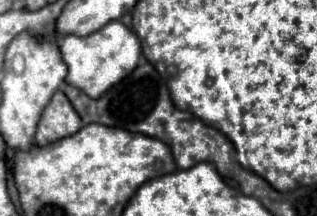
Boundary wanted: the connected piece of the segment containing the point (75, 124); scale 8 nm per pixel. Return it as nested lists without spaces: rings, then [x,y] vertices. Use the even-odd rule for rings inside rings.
[[[58,90],[52,96],[50,104],[46,106],[46,110],[38,122],[34,142],[38,146],[46,146],[46,144],[52,144],[52,142],[58,142],[62,138],[76,134],[80,128],[82,128],[80,116],[72,108],[72,104],[68,104],[68,98],[64,96],[64,92]]]

